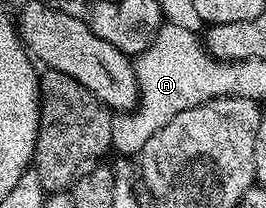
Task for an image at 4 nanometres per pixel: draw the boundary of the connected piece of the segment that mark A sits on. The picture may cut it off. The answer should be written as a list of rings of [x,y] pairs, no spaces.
[[[166,23],[154,37],[148,49],[135,60],[137,69],[137,90],[139,103],[136,109],[128,114],[117,114],[113,117],[113,129],[111,130],[112,151],[122,152],[125,156],[136,157],[141,147],[155,134],[155,130],[163,130],[175,114],[183,110],[191,110],[191,106],[199,106],[203,102],[211,102],[215,98],[223,98],[226,90],[238,90],[248,81],[250,72],[250,60],[217,60],[209,53],[204,39],[197,32],[187,30],[183,26],[175,26]]]

